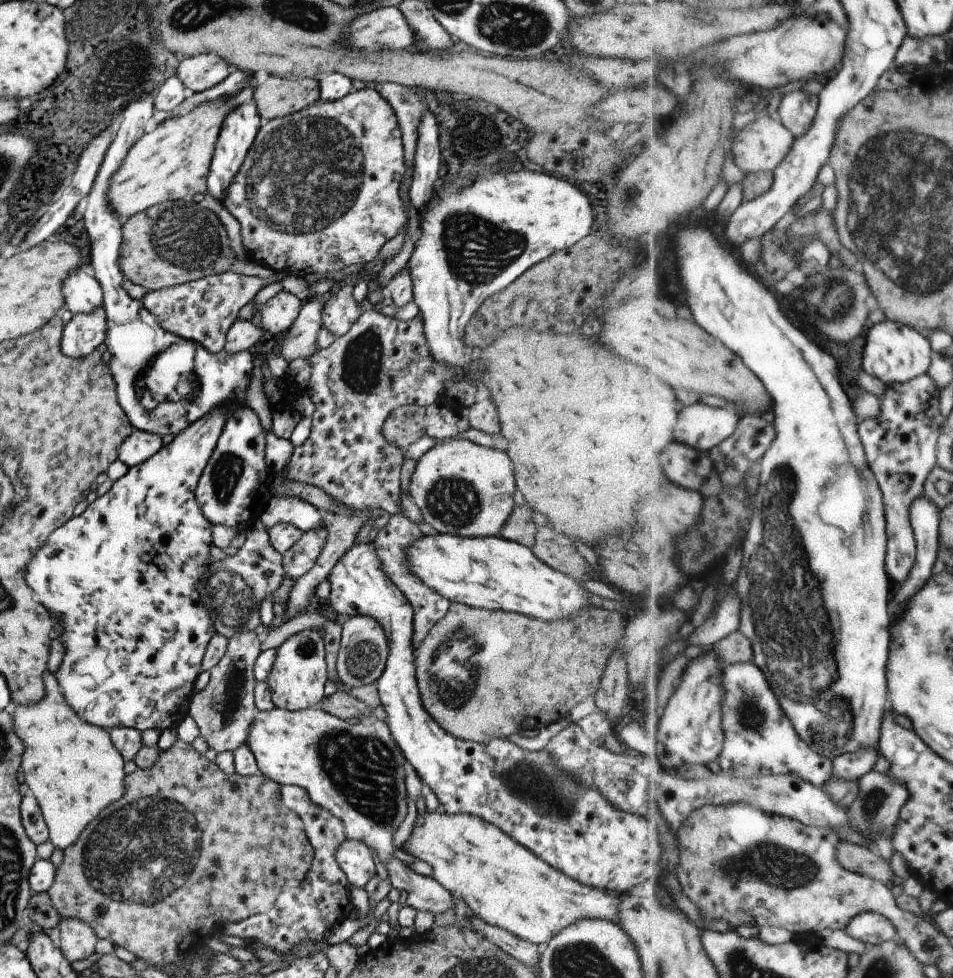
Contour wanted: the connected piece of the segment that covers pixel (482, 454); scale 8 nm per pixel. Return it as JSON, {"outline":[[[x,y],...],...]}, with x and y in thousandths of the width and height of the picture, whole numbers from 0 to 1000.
{"outline":[[[484,447],[460,450],[438,470],[430,488],[428,504],[443,532],[461,546],[481,549],[516,549],[525,543],[538,521],[540,501],[538,475],[530,462],[499,455]]]}

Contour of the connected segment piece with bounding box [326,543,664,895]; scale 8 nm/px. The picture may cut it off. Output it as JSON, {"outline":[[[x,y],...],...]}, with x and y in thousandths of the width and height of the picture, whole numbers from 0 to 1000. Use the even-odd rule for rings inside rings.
{"outline":[[[390,555],[373,556],[366,562],[362,563],[362,566],[354,573],[349,578],[347,585],[343,591],[346,596],[346,604],[343,610],[343,616],[350,624],[352,628],[358,631],[362,630],[371,631],[373,629],[386,630],[391,634],[395,634],[398,640],[401,640],[402,646],[405,648],[407,666],[402,685],[395,695],[395,704],[397,708],[397,715],[399,721],[404,727],[404,737],[406,744],[408,745],[410,755],[414,758],[421,771],[425,777],[431,781],[433,787],[438,793],[447,800],[456,812],[458,817],[461,820],[461,827],[469,832],[488,831],[495,832],[506,836],[509,840],[519,844],[524,849],[527,849],[530,853],[533,853],[540,861],[544,861],[547,865],[550,865],[553,869],[556,869],[561,875],[565,875],[570,881],[573,881],[576,885],[579,885],[582,890],[590,892],[593,896],[604,900],[613,905],[631,909],[632,911],[639,912],[641,914],[653,914],[658,912],[674,911],[682,901],[690,902],[693,895],[695,894],[695,873],[697,865],[695,864],[695,853],[692,849],[689,838],[683,843],[677,838],[674,834],[666,833],[663,830],[651,829],[644,824],[641,824],[636,817],[636,813],[633,809],[627,809],[621,805],[616,806],[613,803],[609,803],[601,797],[599,797],[593,789],[587,789],[583,781],[576,775],[573,769],[568,768],[553,768],[548,767],[540,763],[540,761],[533,759],[531,756],[515,756],[508,760],[502,760],[498,758],[489,758],[477,755],[473,749],[466,747],[449,730],[443,721],[437,693],[434,690],[434,661],[432,660],[432,622],[429,615],[417,603],[417,600],[402,587],[399,580],[398,572],[393,566]]]}

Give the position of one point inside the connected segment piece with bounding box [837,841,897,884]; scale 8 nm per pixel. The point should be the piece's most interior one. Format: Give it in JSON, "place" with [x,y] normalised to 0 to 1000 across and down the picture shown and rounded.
{"place":[900,877]}

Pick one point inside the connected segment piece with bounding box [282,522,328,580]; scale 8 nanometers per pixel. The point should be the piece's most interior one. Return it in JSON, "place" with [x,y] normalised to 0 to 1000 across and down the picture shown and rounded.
{"place":[312,572]}

